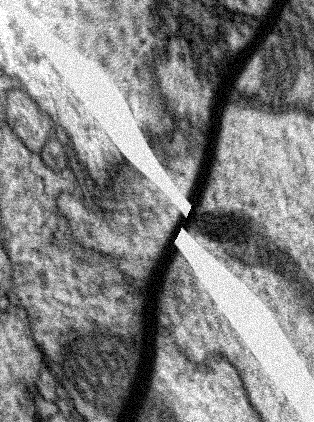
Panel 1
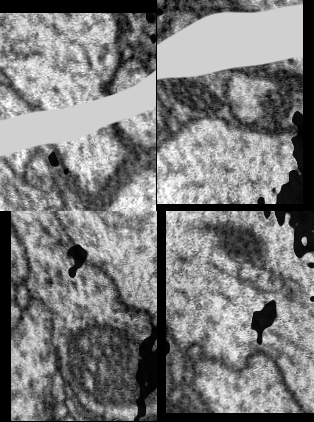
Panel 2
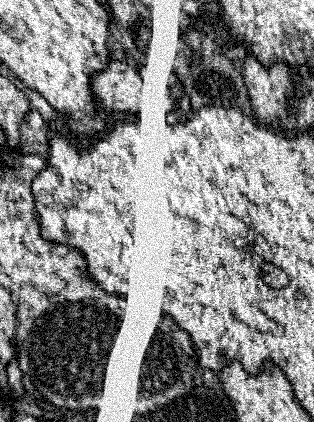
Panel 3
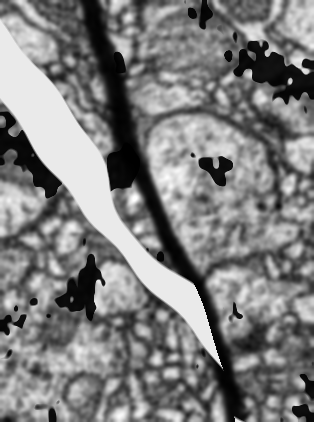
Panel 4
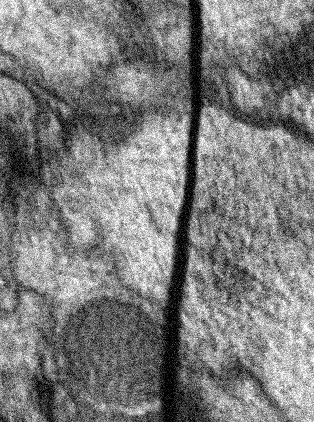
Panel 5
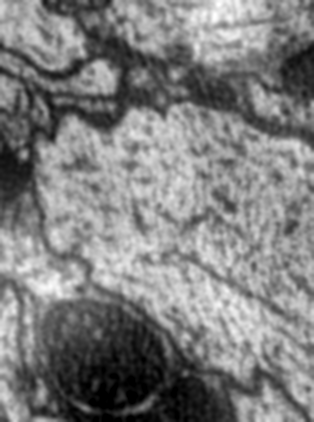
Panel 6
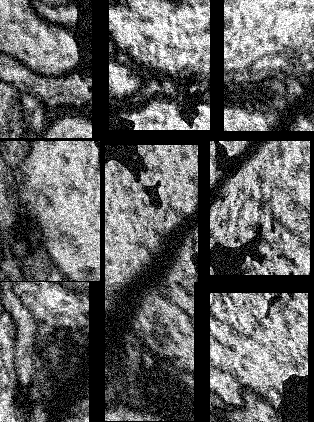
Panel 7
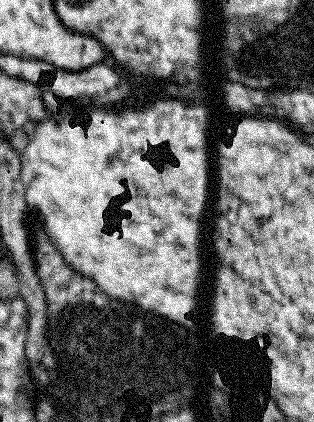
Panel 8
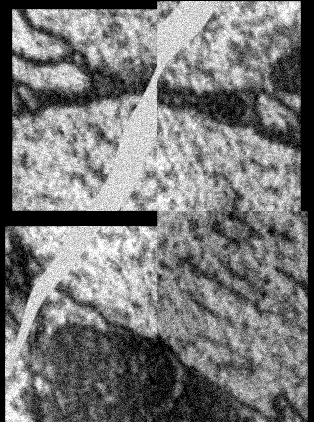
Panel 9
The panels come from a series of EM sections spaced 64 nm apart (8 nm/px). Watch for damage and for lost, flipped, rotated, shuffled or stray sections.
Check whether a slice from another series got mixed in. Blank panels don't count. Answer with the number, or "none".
4

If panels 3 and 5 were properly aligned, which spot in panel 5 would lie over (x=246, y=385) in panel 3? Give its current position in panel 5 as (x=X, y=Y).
(x=209, y=382)

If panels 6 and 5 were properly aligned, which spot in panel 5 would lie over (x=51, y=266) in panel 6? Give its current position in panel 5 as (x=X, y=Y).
(x=71, y=268)

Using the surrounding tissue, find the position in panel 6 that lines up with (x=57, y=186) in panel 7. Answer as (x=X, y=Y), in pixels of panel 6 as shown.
(x=52, y=170)

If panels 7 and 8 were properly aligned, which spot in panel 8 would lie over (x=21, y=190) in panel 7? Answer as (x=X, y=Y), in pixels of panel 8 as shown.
(x=29, y=172)

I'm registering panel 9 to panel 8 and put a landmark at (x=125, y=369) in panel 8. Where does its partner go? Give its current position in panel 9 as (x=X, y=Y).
(x=133, y=391)

